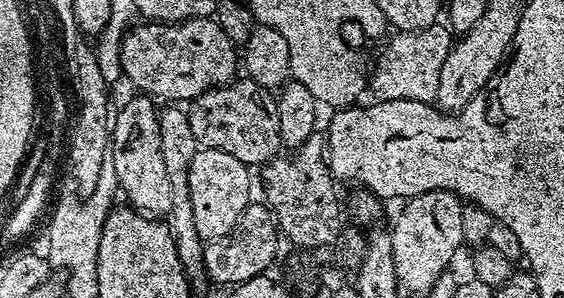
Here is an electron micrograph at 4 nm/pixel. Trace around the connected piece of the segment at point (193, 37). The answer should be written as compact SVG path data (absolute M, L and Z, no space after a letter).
M193 17L173 23L141 24L135 24L126 33L121 45L123 76L138 88L135 90L159 102L166 101L162 103L189 103L204 95L204 91L235 80L234 72L240 69L240 53L217 20Z

